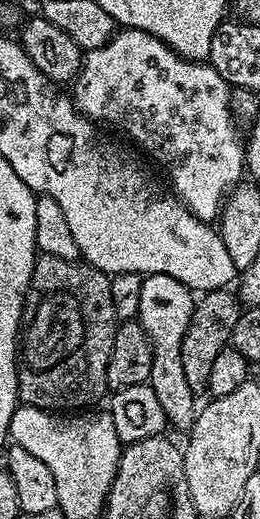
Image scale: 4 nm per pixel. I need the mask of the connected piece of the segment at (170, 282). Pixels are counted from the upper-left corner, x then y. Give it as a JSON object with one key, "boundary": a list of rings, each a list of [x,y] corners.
{"boundary":[[[152,274],[143,279],[140,288],[140,310],[136,319],[148,334],[150,344],[154,347],[152,374],[148,383],[156,394],[166,414],[166,423],[171,429],[189,430],[194,426],[196,393],[192,390],[192,386],[188,386],[188,377],[184,374],[183,364],[180,363],[180,346],[192,322],[195,303],[196,296],[192,289],[168,274]]]}

